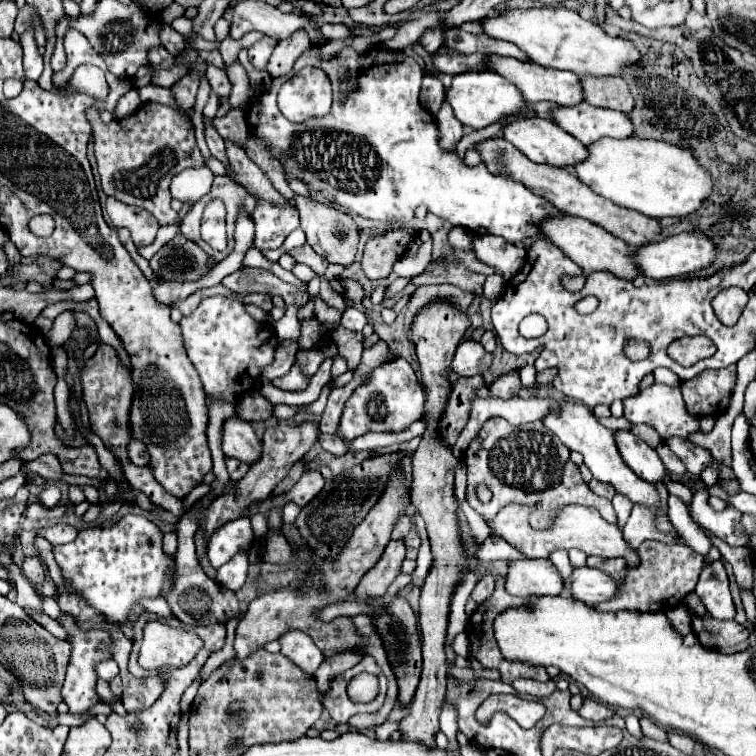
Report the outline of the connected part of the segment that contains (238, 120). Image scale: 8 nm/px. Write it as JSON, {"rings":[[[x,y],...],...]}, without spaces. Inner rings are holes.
{"rings":[[[233,109],[229,111],[227,117],[219,119],[219,117],[213,117],[211,119],[211,125],[217,129],[217,133],[223,137],[223,139],[229,139],[237,145],[245,145],[245,139],[249,135],[247,131],[247,119],[243,117],[241,111]]]}

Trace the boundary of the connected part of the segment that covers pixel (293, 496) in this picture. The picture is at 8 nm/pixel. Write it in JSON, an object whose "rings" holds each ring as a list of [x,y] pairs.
{"rings":[[[307,471],[303,473],[303,477],[293,485],[293,489],[285,495],[287,501],[293,501],[295,505],[303,507],[307,505],[315,495],[319,495],[319,491],[323,489],[323,477],[319,471]]]}

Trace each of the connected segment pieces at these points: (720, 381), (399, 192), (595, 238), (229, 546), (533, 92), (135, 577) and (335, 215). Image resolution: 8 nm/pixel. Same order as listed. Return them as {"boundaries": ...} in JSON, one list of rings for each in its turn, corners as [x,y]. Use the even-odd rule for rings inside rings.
{"boundaries":[[[[735,365],[725,369],[705,369],[681,383],[687,411],[693,417],[719,417],[727,411],[731,389],[735,385]]],[[[311,47],[305,51],[293,71],[289,75],[283,75],[279,79],[273,79],[271,87],[265,89],[261,95],[261,101],[253,101],[247,119],[251,127],[255,127],[255,133],[271,143],[273,155],[285,165],[285,157],[281,151],[293,151],[293,169],[289,175],[299,177],[305,185],[319,189],[315,183],[309,181],[309,177],[319,177],[323,183],[327,183],[327,189],[321,193],[331,201],[341,205],[339,209],[347,209],[349,213],[357,213],[365,219],[373,221],[385,221],[385,223],[407,223],[413,219],[413,211],[419,205],[425,205],[431,213],[435,213],[441,219],[447,219],[455,227],[465,227],[473,231],[473,235],[499,235],[509,243],[519,243],[525,239],[535,239],[541,229],[539,225],[551,217],[561,215],[561,211],[549,203],[547,199],[531,193],[523,183],[503,177],[503,175],[493,175],[489,173],[485,163],[479,163],[475,167],[469,167],[457,151],[447,151],[441,149],[439,145],[439,131],[435,117],[421,107],[419,103],[419,91],[421,91],[421,79],[423,79],[423,69],[417,65],[417,61],[403,51],[387,51],[387,49],[371,49],[367,55],[357,55],[353,49],[343,49],[337,57],[333,57],[329,63],[321,61],[317,57],[319,47]],[[305,65],[319,67],[327,73],[331,85],[333,85],[333,105],[327,117],[321,119],[311,119],[307,123],[295,125],[287,121],[279,107],[277,107],[277,93],[279,87],[293,77],[299,69]],[[347,71],[347,77],[351,83],[355,83],[355,91],[351,91],[347,103],[339,103],[339,75]]],[[[563,215],[563,219],[553,219],[551,223],[547,223],[547,235],[545,235],[551,243],[559,245],[561,251],[573,259],[585,275],[595,273],[595,271],[607,271],[619,279],[631,281],[635,277],[641,275],[639,265],[633,261],[635,249],[629,247],[623,239],[609,235],[603,227],[587,221],[587,219],[579,219],[579,217],[571,217],[571,215]]],[[[247,517],[235,519],[223,525],[219,531],[213,533],[209,539],[209,559],[215,569],[227,563],[239,551],[247,551],[255,541],[255,533],[251,521]]],[[[495,55],[495,73],[503,75],[505,79],[511,79],[511,83],[515,83],[519,87],[519,91],[523,93],[523,97],[529,103],[551,101],[555,105],[569,107],[569,105],[575,105],[575,103],[583,101],[581,77],[577,77],[571,71],[553,71],[553,69],[539,67],[535,63],[523,63],[523,61],[517,61],[517,59],[511,59],[511,57],[497,57]]],[[[125,515],[111,529],[89,527],[73,543],[53,547],[55,559],[65,579],[85,597],[85,601],[103,613],[109,623],[123,625],[133,605],[143,597],[163,597],[173,579],[175,561],[161,549],[163,533],[141,515]]],[[[295,195],[295,205],[301,213],[301,229],[307,235],[307,243],[313,247],[313,251],[323,255],[329,263],[339,263],[339,265],[345,265],[345,267],[353,265],[357,245],[359,245],[359,229],[357,229],[355,221],[351,219],[351,215],[319,203],[311,195]],[[337,233],[345,233],[345,235],[341,237]]]]}

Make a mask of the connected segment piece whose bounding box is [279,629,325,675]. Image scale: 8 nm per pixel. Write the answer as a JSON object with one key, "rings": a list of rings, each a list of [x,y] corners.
{"rings":[[[297,629],[287,631],[279,637],[279,643],[281,643],[281,653],[307,675],[313,675],[315,669],[325,659],[323,651],[319,651],[319,647],[315,647],[313,639],[303,631],[297,631]]]}

